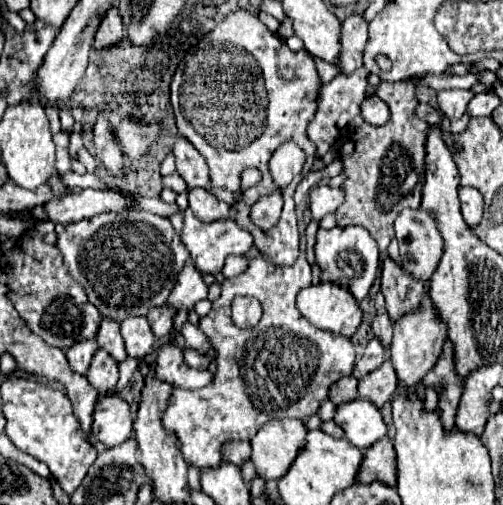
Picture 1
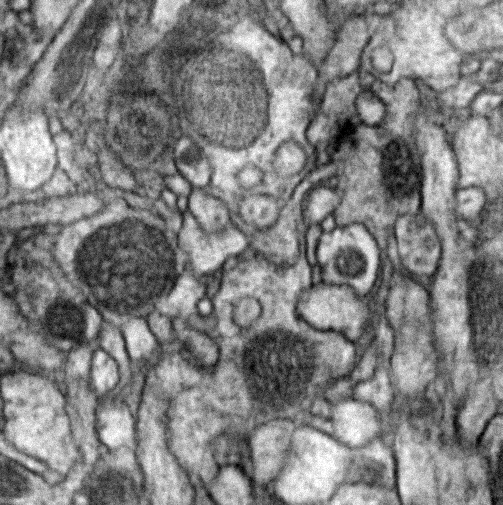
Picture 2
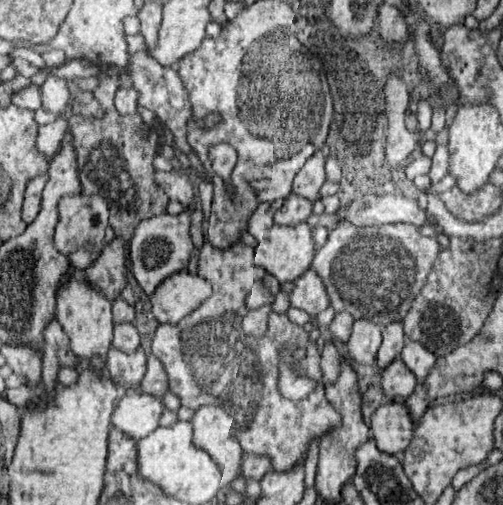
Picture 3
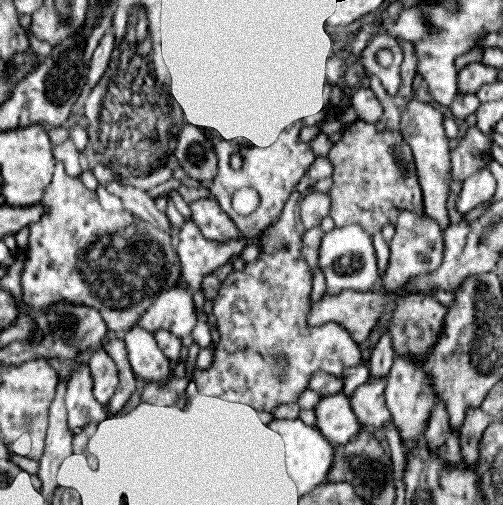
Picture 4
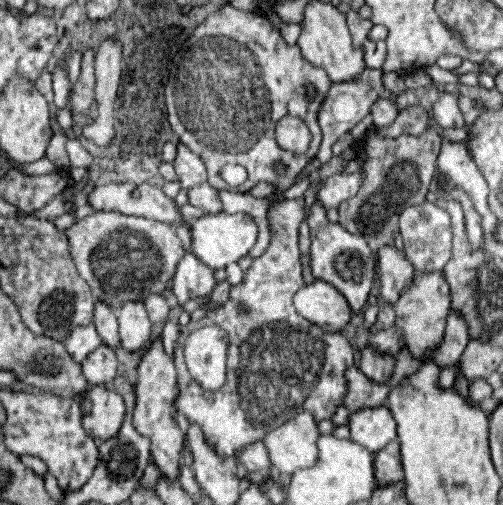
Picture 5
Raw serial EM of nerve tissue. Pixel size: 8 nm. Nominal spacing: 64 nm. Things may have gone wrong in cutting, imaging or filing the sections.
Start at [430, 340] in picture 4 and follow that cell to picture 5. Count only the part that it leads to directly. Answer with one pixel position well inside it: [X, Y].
[397, 273]

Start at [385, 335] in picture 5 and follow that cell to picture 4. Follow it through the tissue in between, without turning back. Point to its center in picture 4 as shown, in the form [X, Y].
[353, 377]

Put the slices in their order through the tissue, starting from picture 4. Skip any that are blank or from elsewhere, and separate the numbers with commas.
4, 2, 1, 3, 5

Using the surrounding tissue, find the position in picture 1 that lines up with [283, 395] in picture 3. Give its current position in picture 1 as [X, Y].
[216, 384]

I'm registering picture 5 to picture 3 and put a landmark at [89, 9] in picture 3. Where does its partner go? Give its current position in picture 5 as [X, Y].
[416, 20]

